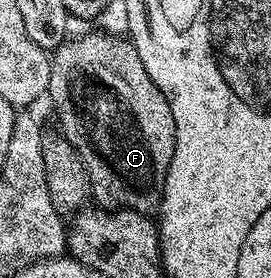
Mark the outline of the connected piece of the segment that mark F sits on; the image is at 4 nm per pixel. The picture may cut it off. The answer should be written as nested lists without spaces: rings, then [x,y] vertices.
[[[105,31],[97,32],[79,41],[67,40],[53,50],[48,97],[58,108],[61,132],[74,144],[80,159],[84,159],[93,200],[107,211],[131,209],[150,215],[162,204],[164,183],[176,147],[176,123],[168,99],[164,99],[160,87],[152,83],[148,71],[144,71],[144,63],[140,63],[134,46]]]

